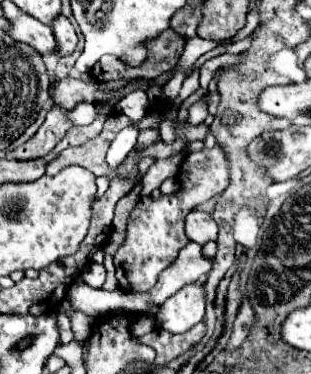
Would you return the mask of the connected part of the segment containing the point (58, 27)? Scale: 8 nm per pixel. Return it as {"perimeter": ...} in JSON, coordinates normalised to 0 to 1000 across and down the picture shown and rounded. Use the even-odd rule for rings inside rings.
{"perimeter":[[[190,43],[190,48],[177,48],[177,59],[170,59],[170,86],[177,86],[183,118],[190,118],[183,144],[190,144],[190,150],[222,150],[222,144],[235,144],[235,134],[241,134],[241,123],[248,123],[241,70],[235,70],[209,43]]]}

